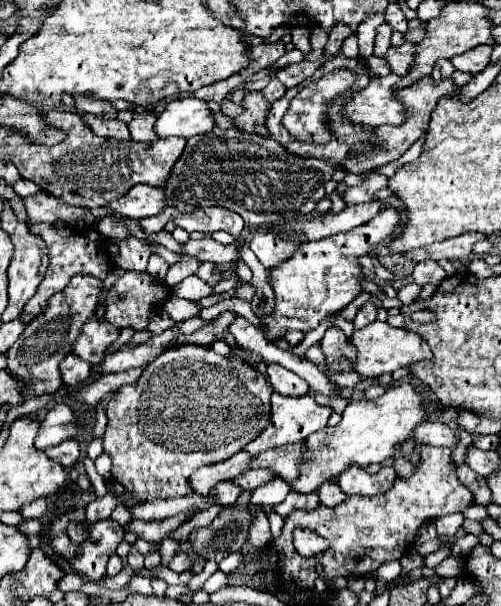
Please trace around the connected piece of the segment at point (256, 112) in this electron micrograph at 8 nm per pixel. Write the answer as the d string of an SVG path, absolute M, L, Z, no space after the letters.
M250 92L244 96L240 102L244 112L236 118L230 118L240 130L250 132L250 134L260 134L260 136L270 136L266 128L266 116L270 112L270 102L262 96L262 92Z

